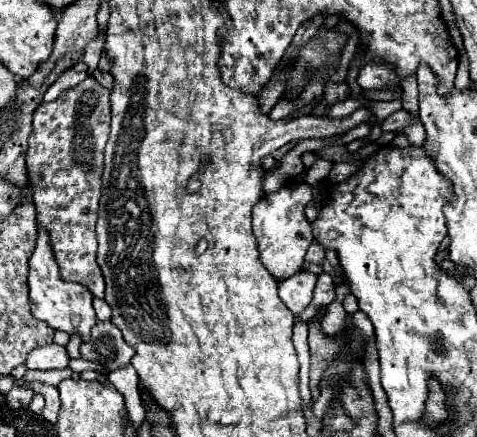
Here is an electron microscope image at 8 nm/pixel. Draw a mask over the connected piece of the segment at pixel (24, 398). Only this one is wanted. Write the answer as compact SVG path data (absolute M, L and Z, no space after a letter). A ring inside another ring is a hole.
M16 386L6 394L6 402L10 404L10 408L20 408L20 406L28 406L32 400L34 390L30 386Z

